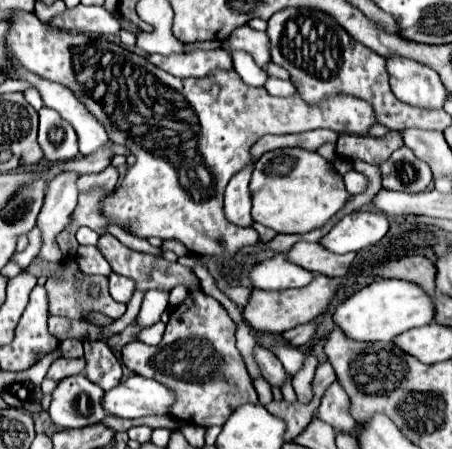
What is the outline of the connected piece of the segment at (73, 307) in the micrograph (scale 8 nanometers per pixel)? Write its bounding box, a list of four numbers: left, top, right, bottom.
[44,264,126,320]

